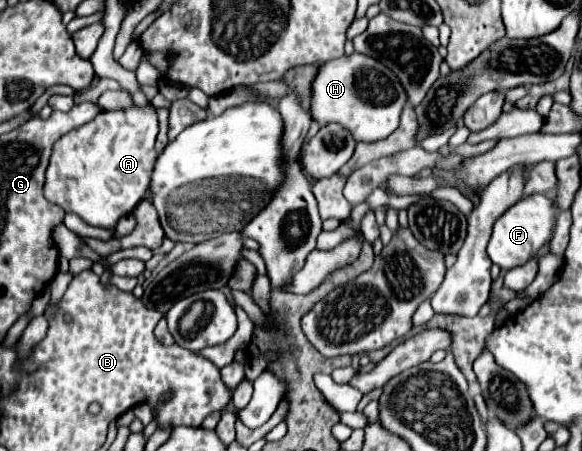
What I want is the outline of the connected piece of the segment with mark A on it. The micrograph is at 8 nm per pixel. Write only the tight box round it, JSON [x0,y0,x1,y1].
[45,104,157,230]

